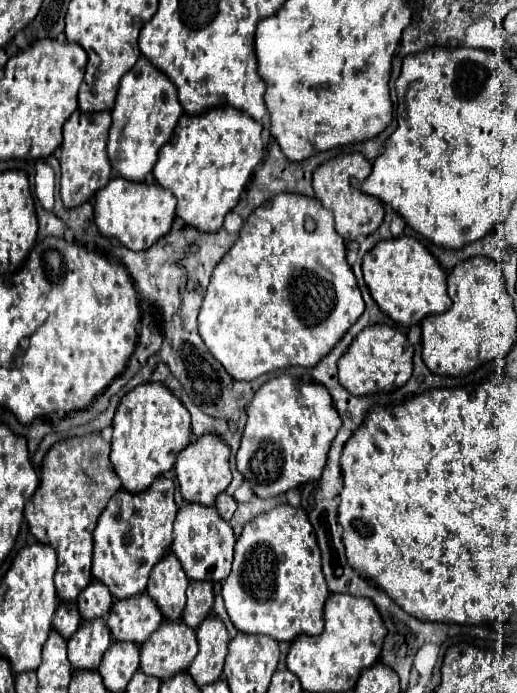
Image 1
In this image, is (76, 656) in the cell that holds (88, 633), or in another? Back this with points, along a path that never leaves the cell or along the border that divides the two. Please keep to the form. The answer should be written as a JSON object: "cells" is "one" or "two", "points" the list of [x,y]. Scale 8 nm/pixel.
{"cells":"one","points":[[81,645]]}

